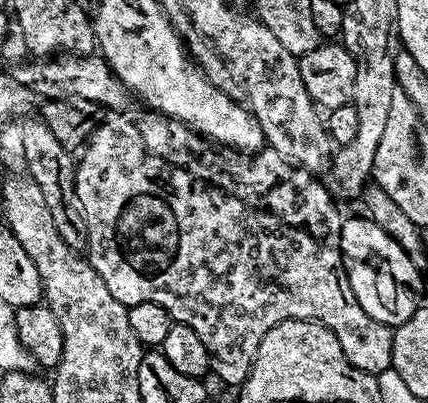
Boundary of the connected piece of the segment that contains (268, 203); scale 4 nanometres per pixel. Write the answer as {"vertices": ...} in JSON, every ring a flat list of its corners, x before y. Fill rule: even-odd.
{"vertices":[[116,110,111,114,105,115,104,121,101,122,92,133,86,147,83,149,84,157,79,157,76,165,76,193,78,194,78,202,82,206,82,214,86,218,86,230,88,231,88,247,86,249,86,259,88,263,94,266,94,270,98,270,98,274,102,274,102,282,106,282,106,287,110,289,110,294,114,294,114,298,118,298,118,302,122,302,126,306,137,304,138,302,154,302,158,306,162,306,167,310,177,324,185,324,190,326,190,330,194,330,194,334,198,334,198,338,202,338,202,346,206,346,206,354,210,354,210,362,212,363,210,372,214,377,217,376,224,384,243,385,245,378,252,373,252,363,258,354,258,346,262,342,262,338,266,338,266,334,274,326,278,326,287,320,313,320,322,326,329,328,334,334,334,338,338,338,338,346,342,346,342,354,346,354,346,358,358,370,368,372,374,377,379,377,381,372,391,368,392,351,394,350,394,338,392,337,393,329,387,324,378,322,374,318,370,318,370,314,366,314,366,310,362,310,362,306,358,306,358,298,354,298,354,290,350,290,350,282,348,275,344,269,344,255,340,249,340,226,342,223,342,215,336,209,336,204,332,201,333,193,324,189,323,179,317,178,313,173,308,172,305,168,300,168,297,164,291,164,286,158,282,158,275,150,267,146,260,149,255,154,239,152,237,148,226,148,217,146,207,136,201,136,199,132,195,132,193,128,183,124,181,120,175,120,173,116,164,116,161,112,151,110,143,110,144,112,124,112,128,110]]}

